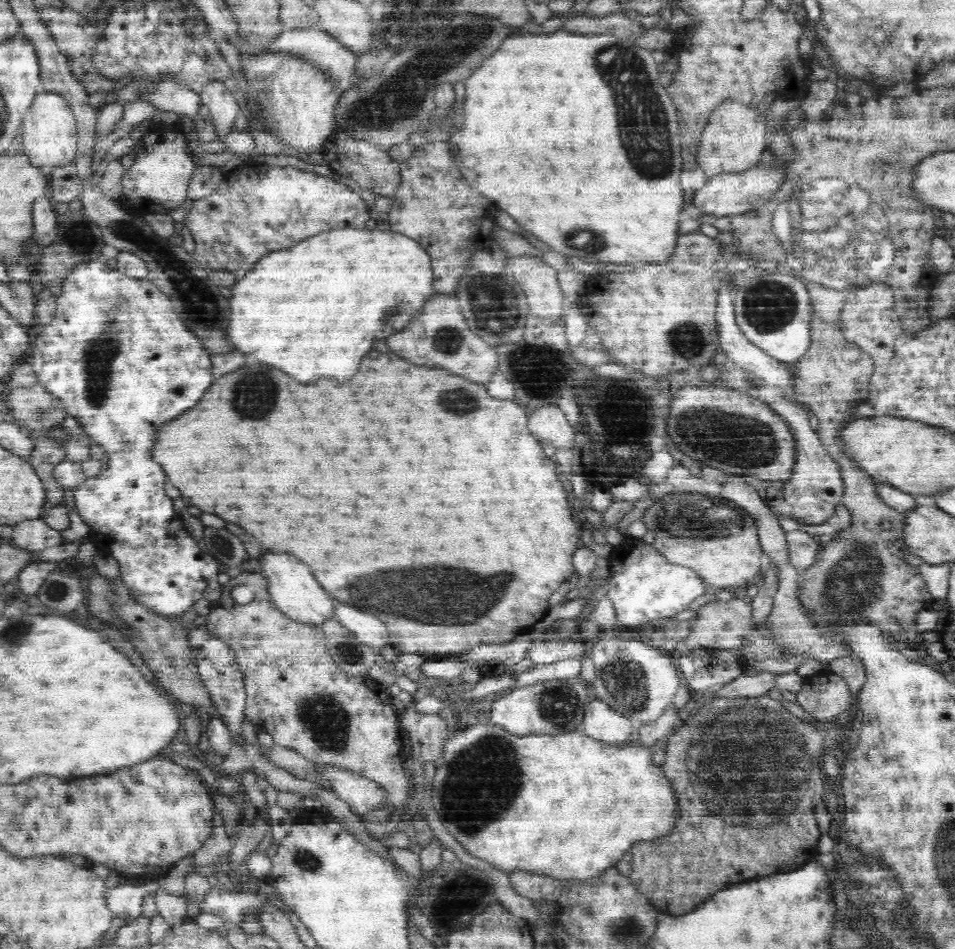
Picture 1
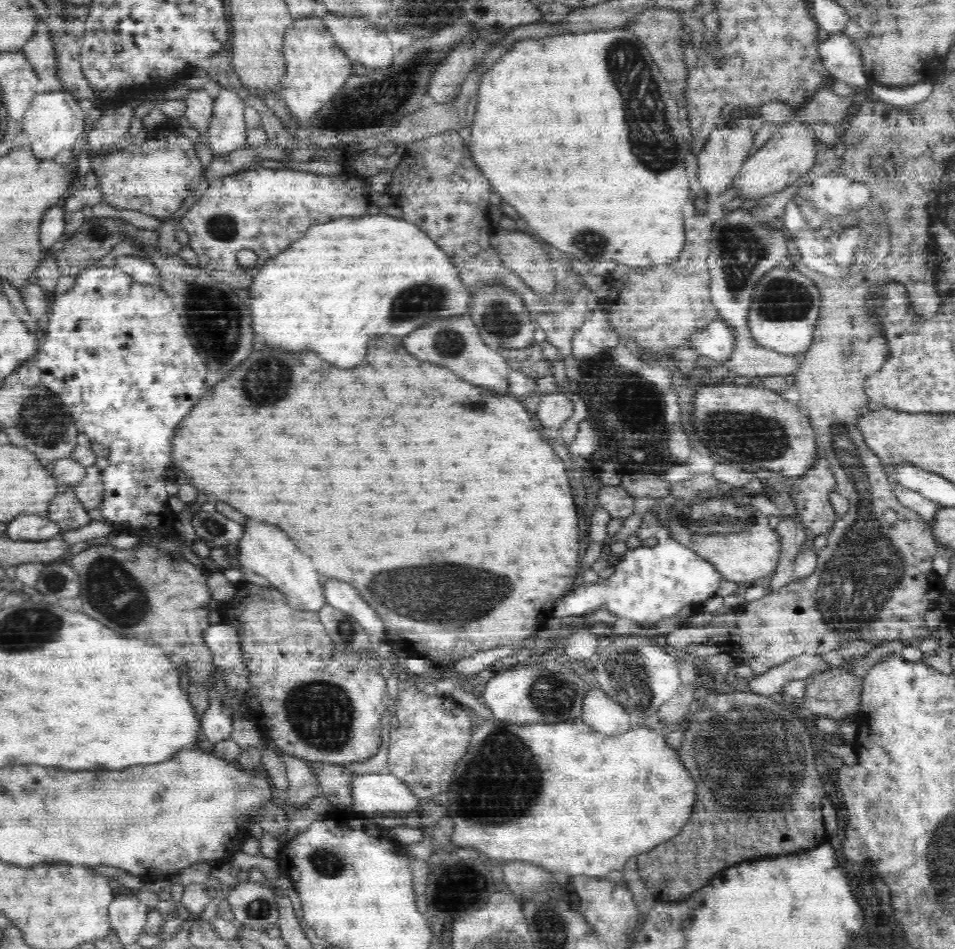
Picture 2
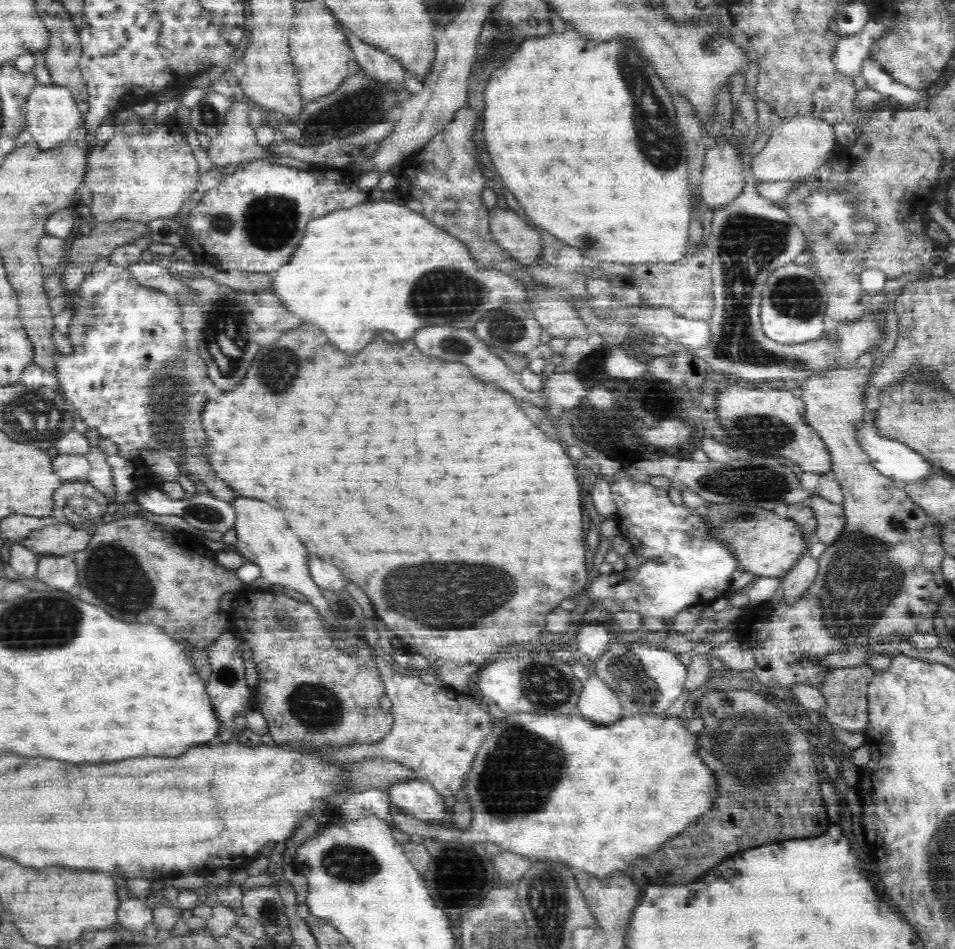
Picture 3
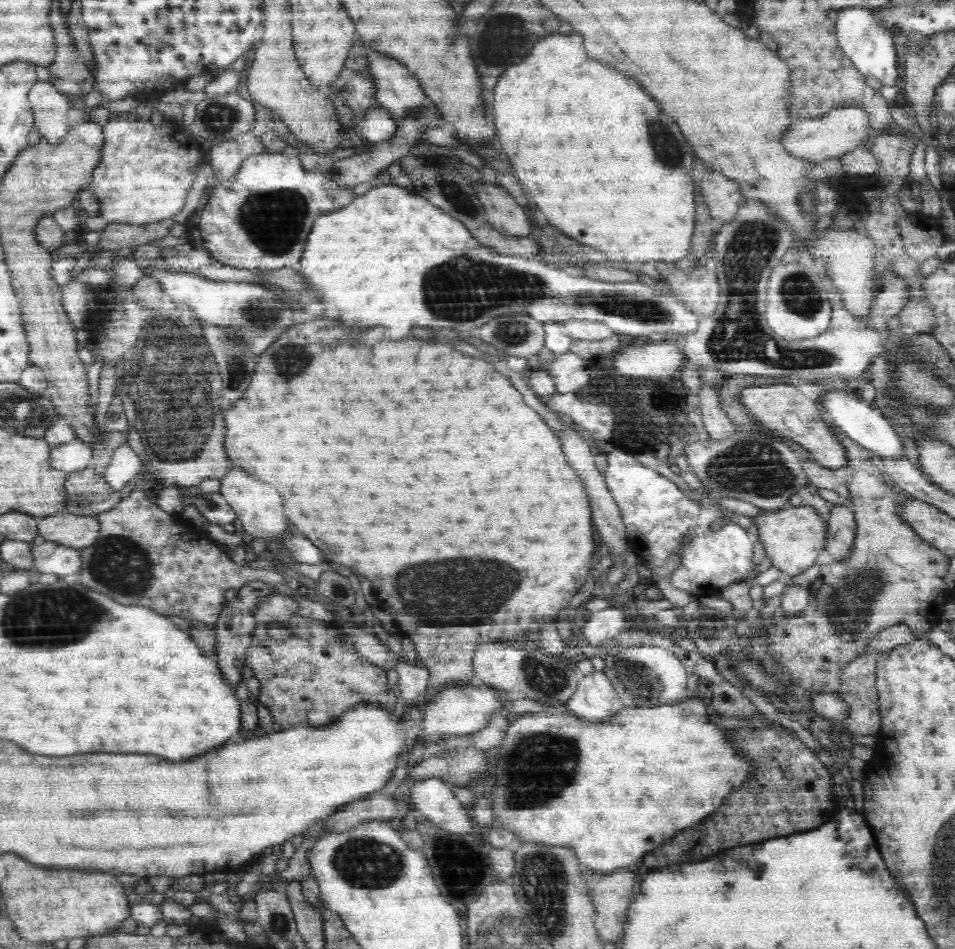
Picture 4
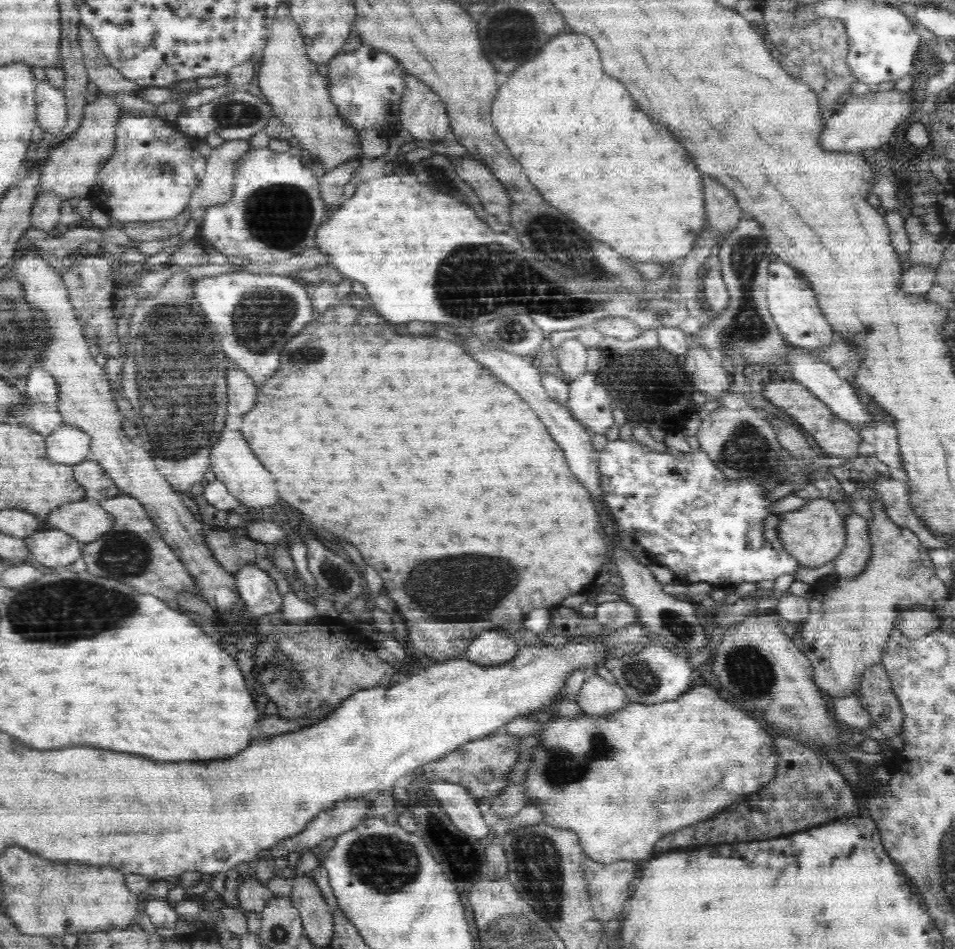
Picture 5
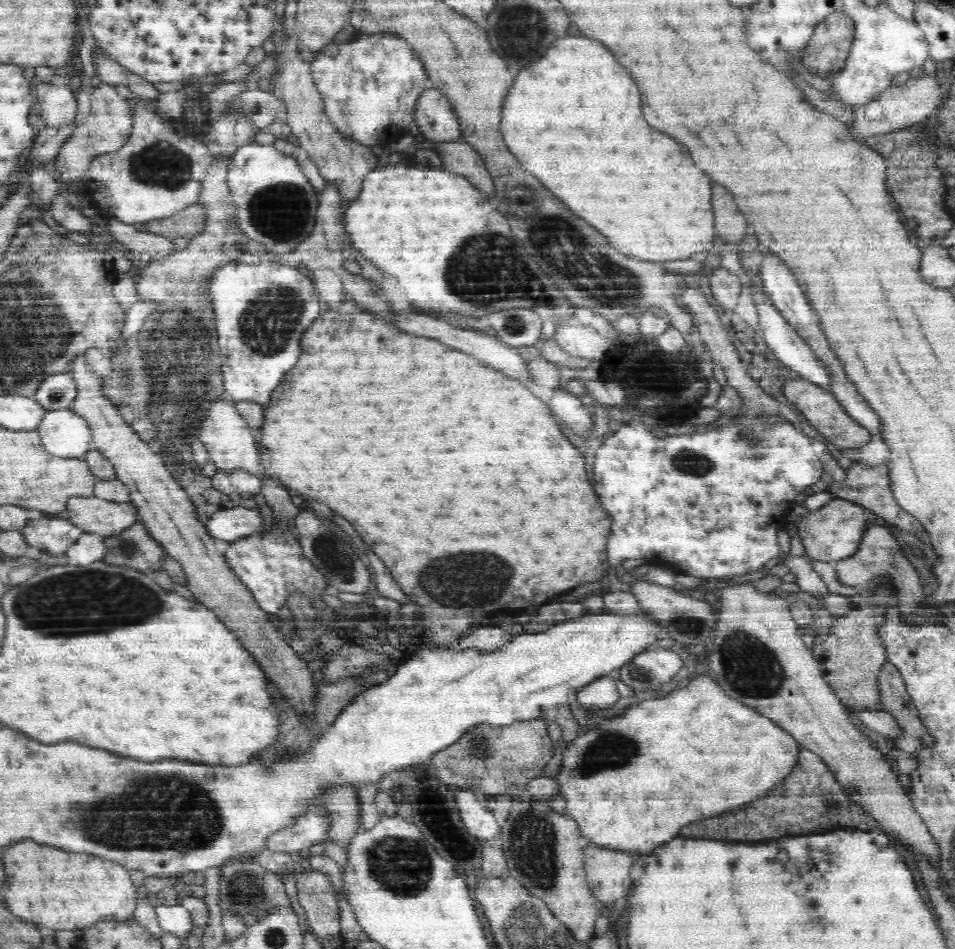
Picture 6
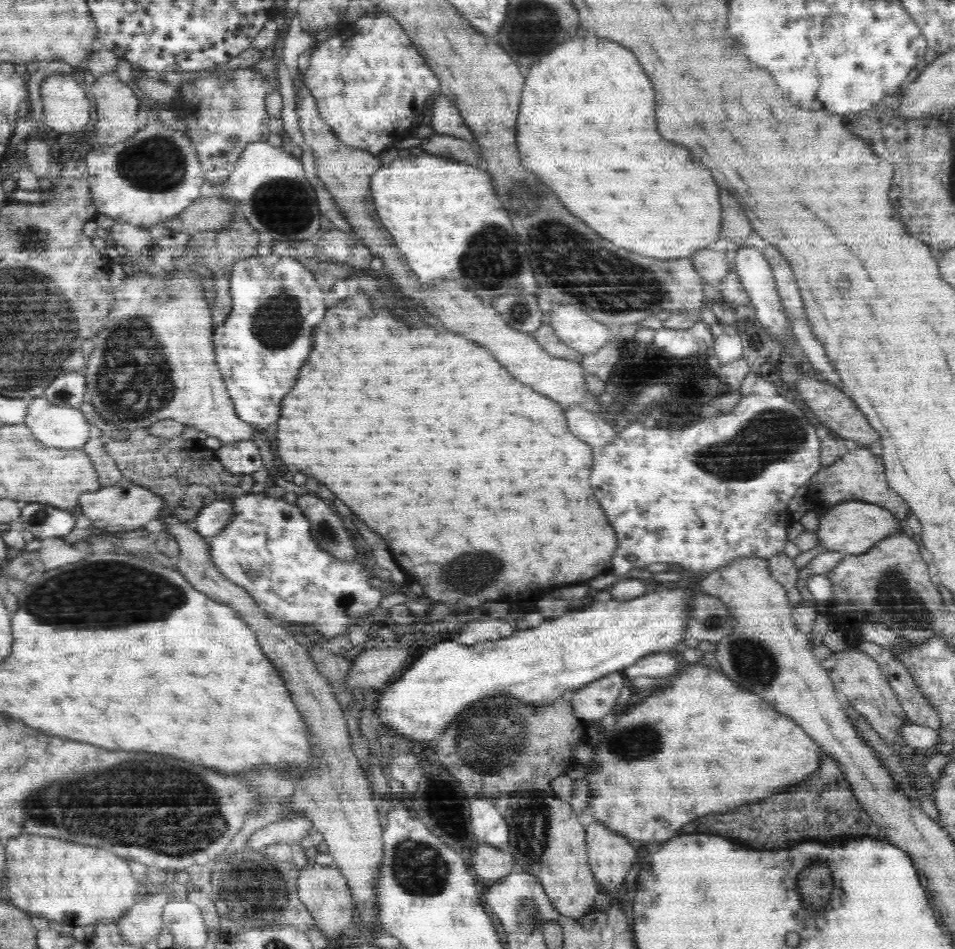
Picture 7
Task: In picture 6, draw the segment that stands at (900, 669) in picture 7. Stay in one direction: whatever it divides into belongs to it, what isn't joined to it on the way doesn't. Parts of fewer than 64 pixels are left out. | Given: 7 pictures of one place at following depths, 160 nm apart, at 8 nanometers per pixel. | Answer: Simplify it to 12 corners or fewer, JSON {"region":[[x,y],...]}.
{"region":[[888,661],[880,669],[881,711],[893,716],[902,736],[895,748],[920,751],[927,733],[911,703],[901,672]]}

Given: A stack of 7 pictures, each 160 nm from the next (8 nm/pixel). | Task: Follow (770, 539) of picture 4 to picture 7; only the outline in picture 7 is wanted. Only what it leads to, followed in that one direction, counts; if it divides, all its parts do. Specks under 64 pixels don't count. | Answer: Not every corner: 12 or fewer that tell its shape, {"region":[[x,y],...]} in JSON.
{"region":[[844,501],[819,515],[824,550],[865,553],[905,520],[886,507]]}

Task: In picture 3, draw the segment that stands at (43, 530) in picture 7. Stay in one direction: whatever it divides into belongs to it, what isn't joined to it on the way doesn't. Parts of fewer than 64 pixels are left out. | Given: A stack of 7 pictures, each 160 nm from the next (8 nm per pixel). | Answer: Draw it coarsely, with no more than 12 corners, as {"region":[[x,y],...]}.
{"region":[[40,555],[34,579],[60,590],[78,582],[72,555]]}

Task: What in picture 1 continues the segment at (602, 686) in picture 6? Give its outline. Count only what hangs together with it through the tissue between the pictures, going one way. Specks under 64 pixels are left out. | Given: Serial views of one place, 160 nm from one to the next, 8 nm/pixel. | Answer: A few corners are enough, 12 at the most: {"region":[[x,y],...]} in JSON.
{"region":[[597,697],[586,705],[581,730],[622,744],[635,729],[629,718]]}

